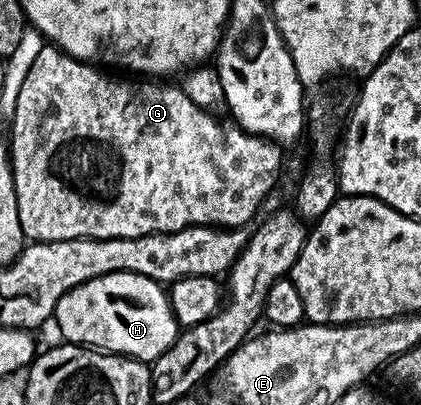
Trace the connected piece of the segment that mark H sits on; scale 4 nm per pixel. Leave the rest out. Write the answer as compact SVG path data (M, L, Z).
M127 271L108 273L76 285L76 289L60 297L52 319L58 322L65 342L129 355L147 365L153 364L176 341L180 330L167 288L155 279Z

